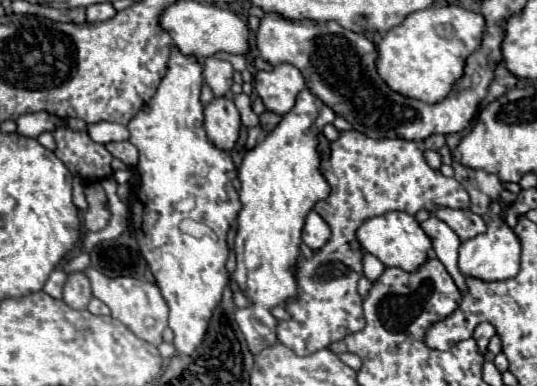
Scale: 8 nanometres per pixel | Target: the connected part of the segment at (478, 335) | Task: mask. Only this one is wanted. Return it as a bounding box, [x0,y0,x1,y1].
[474,322,496,354]

